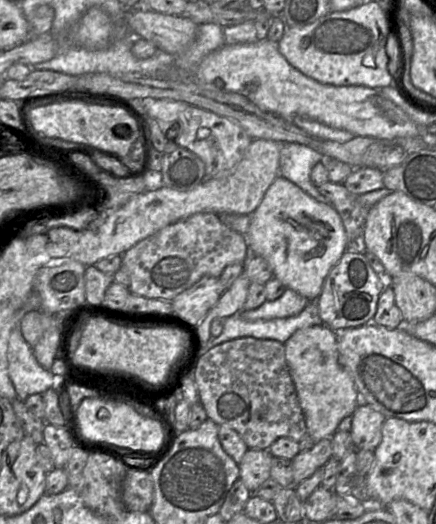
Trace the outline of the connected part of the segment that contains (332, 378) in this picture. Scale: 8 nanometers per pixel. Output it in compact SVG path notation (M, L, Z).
M324 324L301 328L288 338L284 348L286 363L304 414L306 433L315 442L332 437L340 421L353 414L360 398L351 376L340 364L336 331Z

